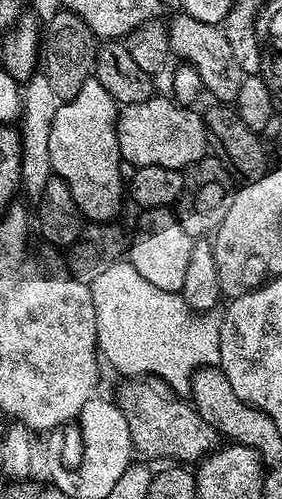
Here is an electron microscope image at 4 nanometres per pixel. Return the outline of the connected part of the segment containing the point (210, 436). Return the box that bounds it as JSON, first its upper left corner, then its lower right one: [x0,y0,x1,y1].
[118,377,218,461]

